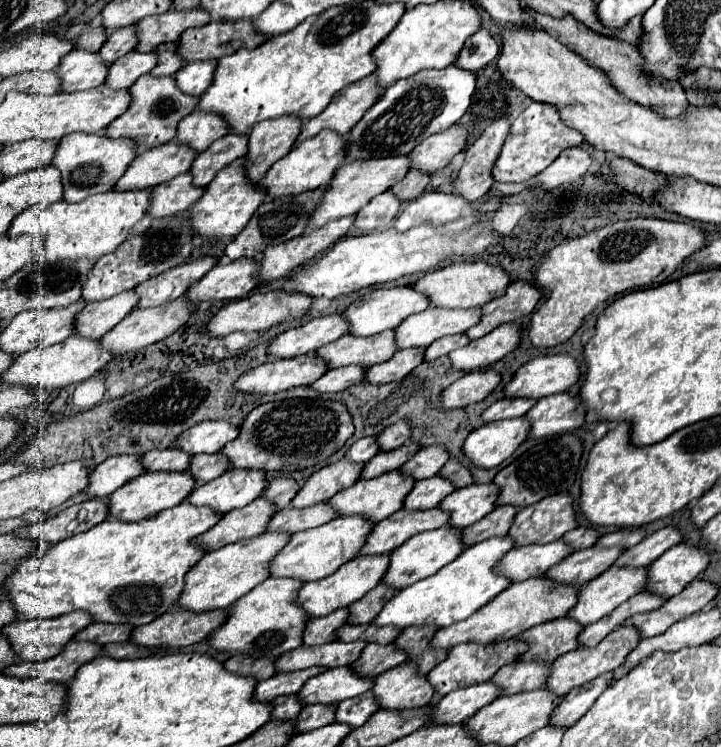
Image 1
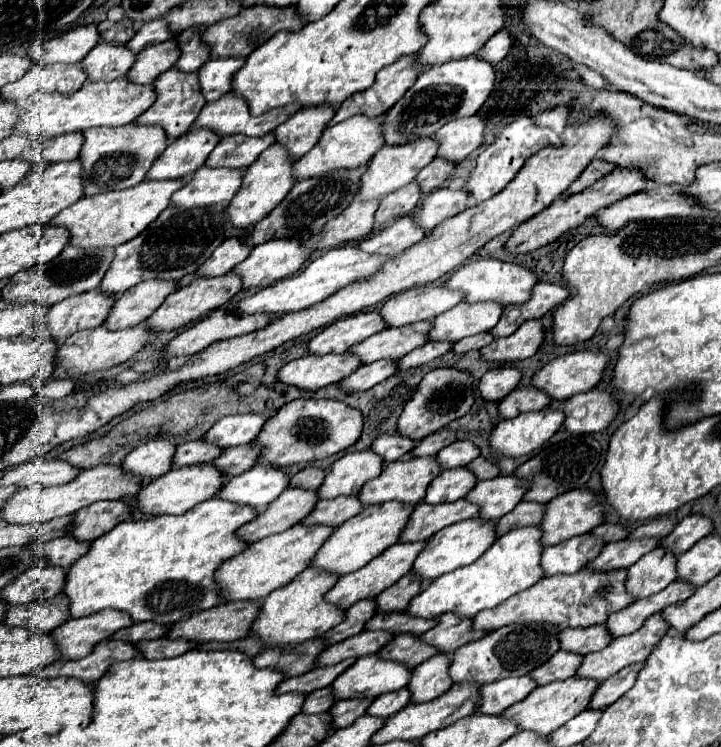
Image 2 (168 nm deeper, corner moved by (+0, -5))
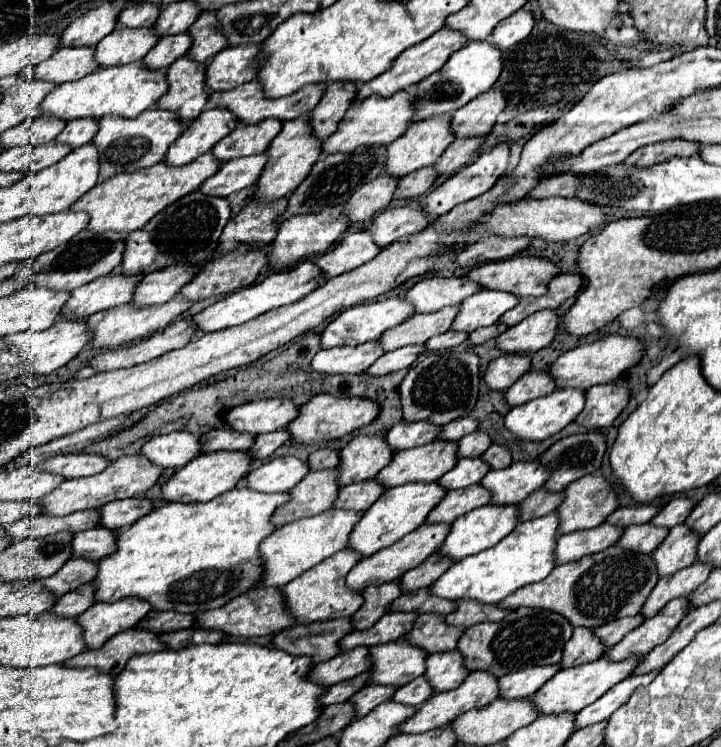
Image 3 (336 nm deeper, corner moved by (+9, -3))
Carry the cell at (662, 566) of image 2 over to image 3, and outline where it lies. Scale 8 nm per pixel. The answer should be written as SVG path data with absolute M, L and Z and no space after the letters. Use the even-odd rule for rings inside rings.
M685 524L673 526L667 538L661 542L661 546L657 546L657 550L651 554L659 578L671 576L681 568L691 566L695 562L699 538L701 536L693 538L693 534L689 534L689 528Z

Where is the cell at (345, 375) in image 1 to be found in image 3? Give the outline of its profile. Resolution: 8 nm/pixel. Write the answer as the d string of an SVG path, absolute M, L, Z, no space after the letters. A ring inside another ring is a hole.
M419 344L397 348L393 352L385 352L365 372L371 376L383 376L383 374L391 374L391 372L401 370L401 368L409 368L423 352L425 352L425 346L419 346Z

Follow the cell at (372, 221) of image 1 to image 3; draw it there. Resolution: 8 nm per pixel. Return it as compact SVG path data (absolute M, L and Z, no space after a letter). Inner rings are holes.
M433 166L429 168L421 168L413 174L407 174L405 178L399 180L397 190L393 194L393 200L401 200L401 198L419 198L423 196L437 180L437 174L433 174Z

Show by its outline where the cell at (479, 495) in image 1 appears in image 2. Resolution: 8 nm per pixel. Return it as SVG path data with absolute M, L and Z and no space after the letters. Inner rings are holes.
M514 474L496 476L492 480L480 480L466 500L480 504L480 518L498 520L516 508L528 488L530 480L526 478L518 478Z

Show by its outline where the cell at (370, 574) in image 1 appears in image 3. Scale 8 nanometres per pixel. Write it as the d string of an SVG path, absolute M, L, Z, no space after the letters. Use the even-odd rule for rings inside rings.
M423 524L417 530L413 530L407 536L403 536L393 546L383 548L377 554L363 558L347 574L347 586L349 586L349 590L361 592L365 586L371 586L371 584L377 586L377 584L383 584L383 582L391 582L391 580L401 578L407 570L419 566L425 558L429 558L441 546L441 542L445 540L445 534L447 532L449 532L449 524Z

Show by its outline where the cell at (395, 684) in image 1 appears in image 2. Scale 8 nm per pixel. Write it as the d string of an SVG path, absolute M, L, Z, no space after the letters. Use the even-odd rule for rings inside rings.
M436 654L430 660L416 666L412 672L412 680L408 684L414 696L412 702L428 702L448 692L454 684L454 680L450 680L448 668L450 668L450 656L442 654Z

